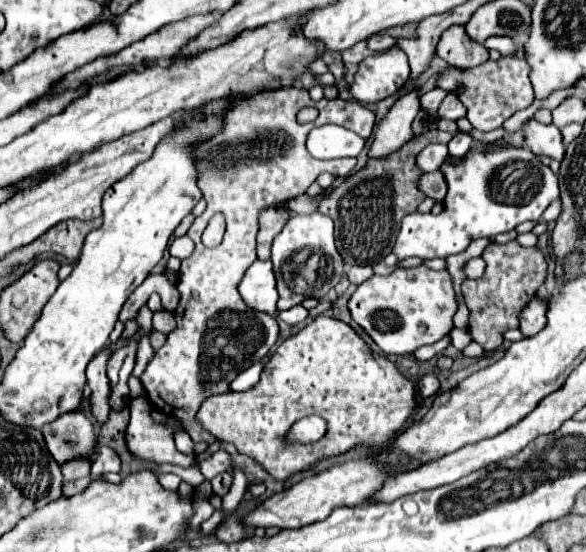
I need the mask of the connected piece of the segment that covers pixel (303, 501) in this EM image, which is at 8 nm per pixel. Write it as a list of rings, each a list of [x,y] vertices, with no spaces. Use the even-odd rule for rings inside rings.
[[[351,450],[343,456],[345,458],[343,462],[333,464],[329,470],[303,478],[301,482],[285,488],[283,492],[273,494],[269,500],[257,506],[257,510],[247,518],[247,522],[255,528],[269,528],[269,526],[277,526],[281,530],[301,528],[325,520],[333,508],[363,504],[371,494],[375,494],[381,488],[383,480],[387,478],[383,476],[383,472],[379,472],[379,468],[375,468],[375,464],[367,464],[363,456],[367,456],[365,450]]]

